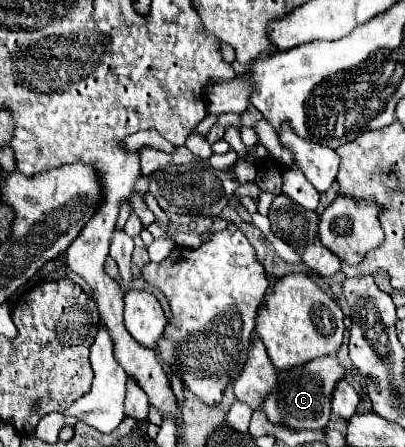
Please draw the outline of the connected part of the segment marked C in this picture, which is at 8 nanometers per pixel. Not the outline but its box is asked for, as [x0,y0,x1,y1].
[262,354,346,430]

